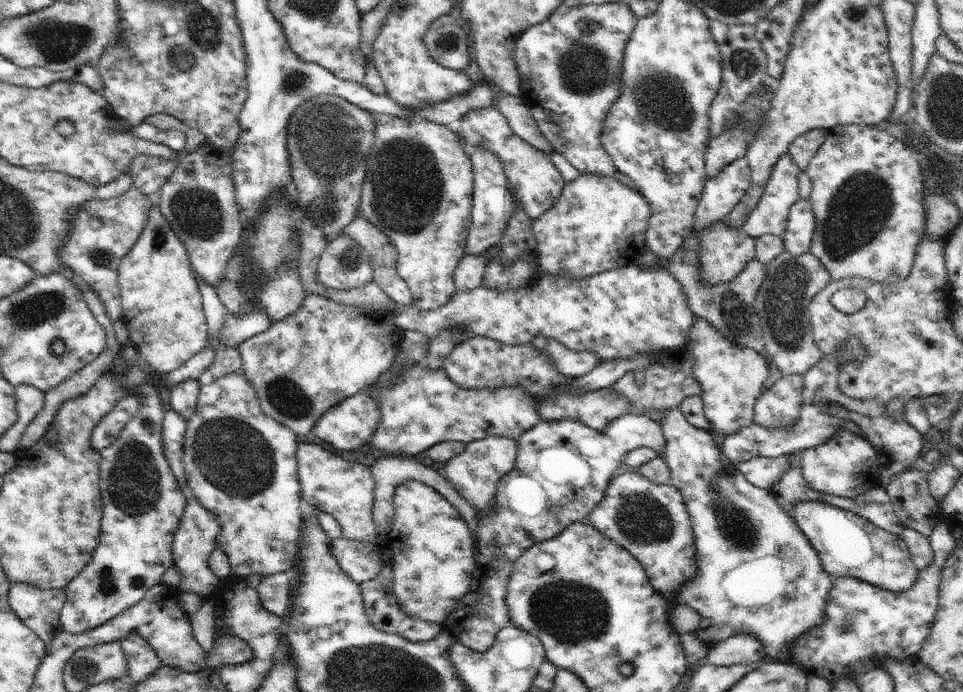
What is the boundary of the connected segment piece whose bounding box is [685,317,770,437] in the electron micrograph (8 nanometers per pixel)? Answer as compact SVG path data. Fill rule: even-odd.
M695 317L685 338L685 347L695 356L693 375L700 383L699 395L703 400L703 415L709 420L709 432L729 437L750 426L754 405L769 375L770 360L754 349L729 341L702 317Z

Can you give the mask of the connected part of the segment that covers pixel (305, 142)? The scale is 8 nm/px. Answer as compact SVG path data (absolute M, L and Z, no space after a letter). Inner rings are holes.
M334 95L301 102L287 124L291 180L299 192L299 234L302 252L299 273L306 294L316 293L343 305L365 304L393 307L391 298L374 282L348 291L334 290L317 277L317 266L324 249L356 218L367 160L375 137L375 122L368 111Z

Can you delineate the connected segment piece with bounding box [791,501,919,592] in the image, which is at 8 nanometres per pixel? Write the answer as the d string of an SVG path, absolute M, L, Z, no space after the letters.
M801 501L791 514L832 578L856 577L892 592L908 590L917 581L919 570L901 536L878 528L863 516L818 501Z

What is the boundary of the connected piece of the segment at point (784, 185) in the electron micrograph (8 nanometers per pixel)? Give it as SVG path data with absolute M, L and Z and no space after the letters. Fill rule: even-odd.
M789 152L784 153L777 160L777 163L772 167L770 178L766 181L761 199L742 226L742 230L745 233L748 233L755 240L762 235L782 236L784 234L790 207L799 199L798 175L800 172L799 166L794 162Z

